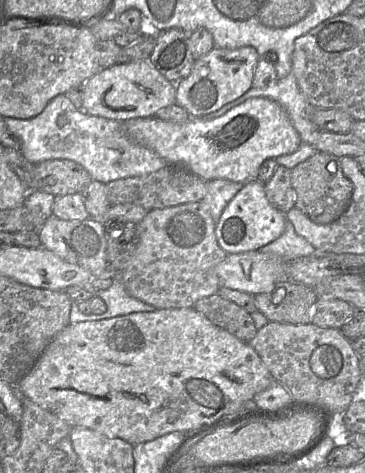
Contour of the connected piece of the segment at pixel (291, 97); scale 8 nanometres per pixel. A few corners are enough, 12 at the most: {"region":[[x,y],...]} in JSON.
{"region":[[291,72],[275,83],[250,88],[238,99],[201,118],[212,120],[254,97],[279,103],[303,143],[314,145],[320,130],[313,108]]}

